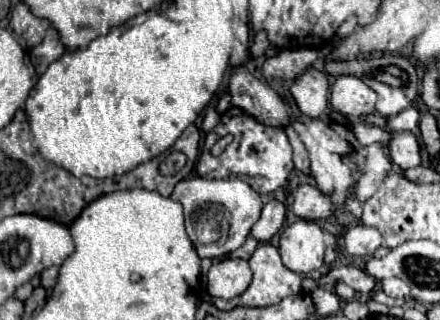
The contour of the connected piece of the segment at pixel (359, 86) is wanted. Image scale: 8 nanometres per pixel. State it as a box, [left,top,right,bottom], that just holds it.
[330,76,376,118]

